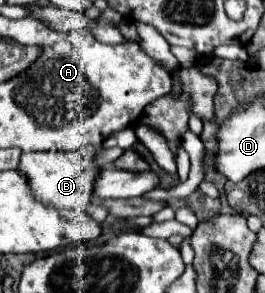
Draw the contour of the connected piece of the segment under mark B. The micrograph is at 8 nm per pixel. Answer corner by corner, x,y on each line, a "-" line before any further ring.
83,147
83,151
39,151
39,153
23,153
19,171
29,179
29,185
35,193
35,197
47,205
69,209
69,207
87,207
93,197
93,185
99,177
99,165
95,163
95,155
101,147

